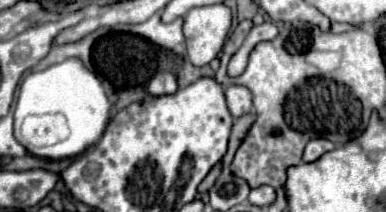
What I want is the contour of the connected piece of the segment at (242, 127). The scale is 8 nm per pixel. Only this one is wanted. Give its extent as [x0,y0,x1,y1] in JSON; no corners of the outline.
[223,114,255,166]

